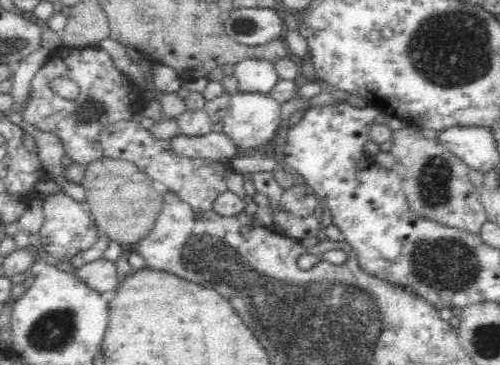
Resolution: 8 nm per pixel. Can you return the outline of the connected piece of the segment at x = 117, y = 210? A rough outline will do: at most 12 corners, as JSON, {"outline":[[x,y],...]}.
{"outline":[[126,160],[86,165],[85,207],[119,244],[146,237],[162,189]]}

